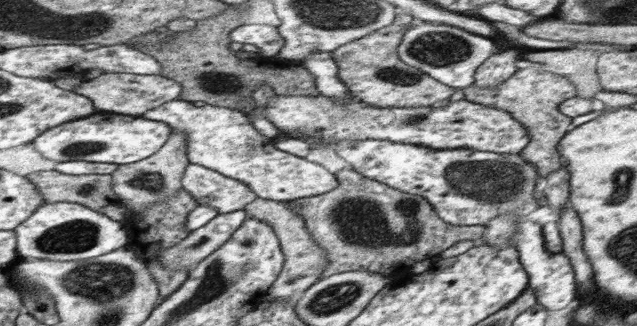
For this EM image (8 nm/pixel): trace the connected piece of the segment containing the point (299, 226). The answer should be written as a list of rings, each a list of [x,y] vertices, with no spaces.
[[[257,197],[243,210],[249,218],[258,218],[258,220],[268,222],[269,225],[273,227],[285,255],[285,262],[282,266],[281,274],[277,277],[277,280],[270,285],[268,295],[264,297],[265,302],[271,303],[272,305],[282,305],[283,303],[290,303],[290,300],[293,299],[297,301],[302,297],[302,293],[304,293],[305,290],[308,290],[310,286],[320,279],[324,267],[328,265],[326,252],[317,246],[317,243],[305,230],[305,221],[297,214],[290,212],[286,203]]]

